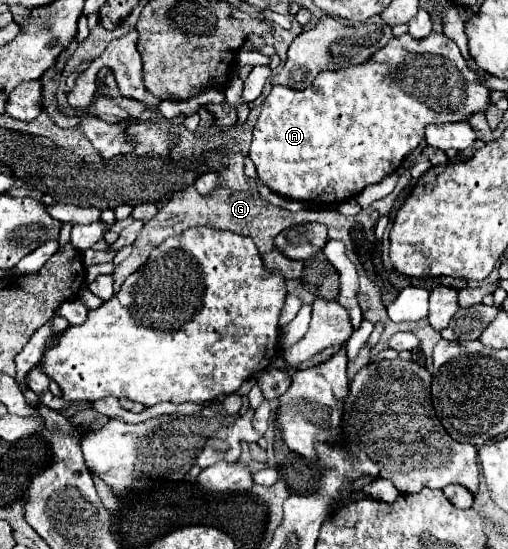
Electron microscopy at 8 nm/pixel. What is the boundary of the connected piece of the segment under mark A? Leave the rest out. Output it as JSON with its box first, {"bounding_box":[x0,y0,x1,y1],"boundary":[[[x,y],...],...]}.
{"bounding_box":[250,33,490,203],"boundary":[[[408,33],[402,35],[402,37],[394,37],[390,39],[390,43],[386,47],[382,47],[378,53],[374,53],[366,63],[360,63],[360,65],[350,65],[346,67],[344,71],[320,71],[318,77],[314,79],[314,83],[310,87],[306,87],[304,91],[296,91],[296,89],[288,89],[288,87],[272,87],[270,95],[264,99],[264,105],[262,105],[262,113],[256,121],[256,127],[254,127],[254,137],[252,137],[252,145],[250,145],[250,159],[254,161],[256,169],[258,169],[258,179],[268,187],[272,189],[274,193],[286,197],[286,199],[294,199],[294,201],[314,201],[314,203],[342,203],[350,197],[356,197],[358,193],[362,193],[368,185],[376,185],[380,183],[386,175],[394,173],[402,159],[414,149],[418,147],[418,143],[422,141],[422,131],[426,125],[430,123],[454,123],[454,121],[466,121],[472,113],[476,111],[484,111],[488,107],[488,95],[490,95],[490,89],[484,87],[476,73],[466,65],[458,45],[448,39],[446,35],[442,33],[430,33],[428,37],[424,39],[412,39]]]}

